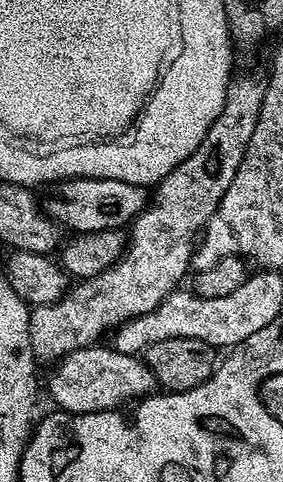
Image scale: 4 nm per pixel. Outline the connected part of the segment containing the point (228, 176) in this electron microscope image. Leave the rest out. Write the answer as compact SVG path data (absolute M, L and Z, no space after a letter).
M244 75L241 79L233 78L224 98L224 108L210 125L206 137L202 137L198 149L194 149L194 153L190 153L186 161L179 163L165 179L155 184L150 195L150 205L144 208L139 217L132 220L124 258L119 259L101 275L77 282L58 302L29 310L30 345L37 360L59 361L78 349L99 344L103 340L100 338L104 331L111 332L131 319L140 318L158 309L158 305L162 305L164 299L181 286L180 278L192 267L194 244L202 229L208 226L214 212L220 208L226 189L230 189L230 181L234 181L234 173L238 173L238 165L242 165L242 157L250 145L250 137L254 137L254 125L258 123L262 109L265 86L263 78L255 79L252 75Z

